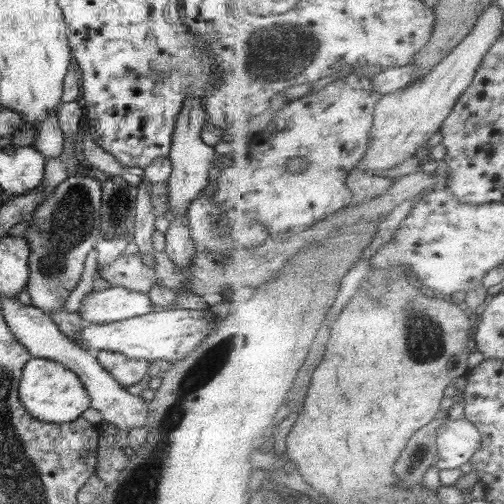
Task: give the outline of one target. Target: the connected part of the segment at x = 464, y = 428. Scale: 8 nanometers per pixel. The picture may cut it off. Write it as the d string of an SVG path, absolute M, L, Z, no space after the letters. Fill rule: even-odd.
M467 418L448 419L439 430L438 468L444 470L462 468L464 464L471 462L482 448L483 440L484 434L475 422Z

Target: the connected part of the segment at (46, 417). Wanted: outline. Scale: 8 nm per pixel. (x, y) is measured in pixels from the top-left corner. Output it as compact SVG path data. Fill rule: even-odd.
M30 357L22 369L18 394L24 408L42 422L72 422L91 407L91 398L81 378L63 364L47 358Z

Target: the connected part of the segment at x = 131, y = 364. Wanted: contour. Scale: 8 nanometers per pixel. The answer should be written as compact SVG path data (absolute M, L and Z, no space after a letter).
M101 350L96 352L97 361L123 386L138 384L148 372L150 363L146 360L128 358L125 354Z

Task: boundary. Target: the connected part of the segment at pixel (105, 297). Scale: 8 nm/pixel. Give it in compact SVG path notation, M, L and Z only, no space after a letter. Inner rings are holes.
M114 286L85 295L78 313L86 323L106 324L149 312L152 312L152 302L147 294Z

